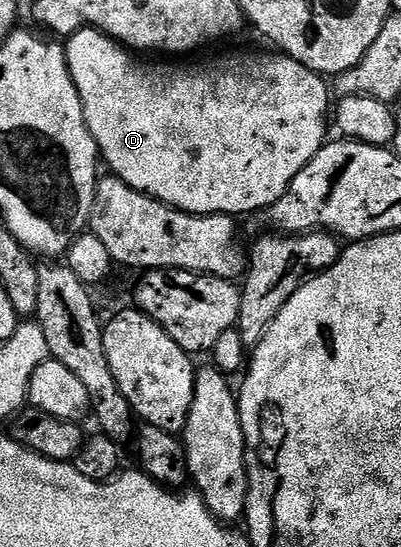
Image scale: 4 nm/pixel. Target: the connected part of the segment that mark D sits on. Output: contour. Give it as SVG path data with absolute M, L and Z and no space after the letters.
M83 29L77 31L72 36L69 36L65 40L64 50L66 52L66 66L70 69L70 76L72 81L76 85L76 89L80 93L80 101L82 102L82 108L84 109L84 117L86 118L86 124L88 129L92 133L92 137L96 141L101 158L111 167L113 174L117 178L124 180L129 187L142 191L145 195L150 195L153 199L159 199L162 203L167 203L170 207L177 207L180 211L186 211L189 215L232 215L235 217L241 217L245 211L262 211L265 212L276 201L280 201L280 197L284 197L284 193L289 191L292 181L300 173L300 169L304 169L304 165L308 165L308 161L312 161L312 157L316 157L316 153L327 142L328 136L326 136L326 119L328 123L328 116L332 111L332 99L330 103L330 95L332 96L331 88L328 86L327 80L316 74L312 69L308 69L300 61L291 59L289 55L281 53L273 53L274 55L242 55L239 59L222 59L219 63L210 63L207 67L169 67L169 62L158 61L162 63L141 63L141 58L135 57L127 48L123 47L121 43L110 38L108 35L102 34L101 31L95 31L93 29Z

